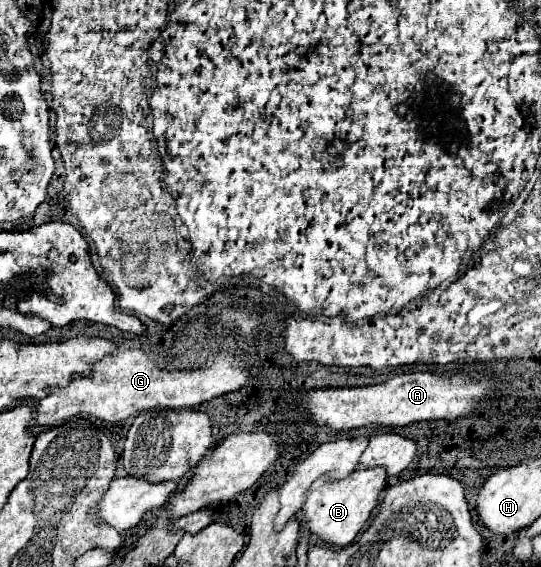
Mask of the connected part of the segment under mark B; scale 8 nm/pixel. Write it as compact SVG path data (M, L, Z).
M384 467L356 469L352 475L344 479L316 479L312 483L308 499L302 507L302 529L312 531L326 543L334 545L350 545L356 535L368 525L378 505L378 495L388 481L388 473Z

